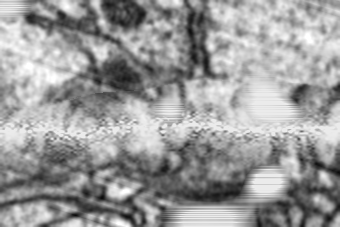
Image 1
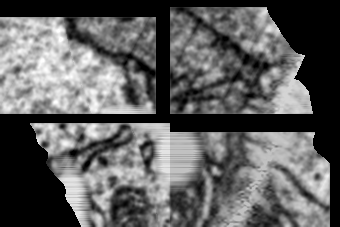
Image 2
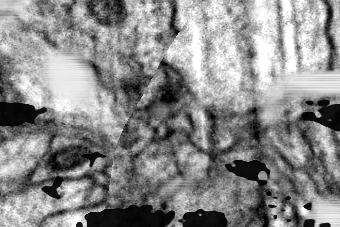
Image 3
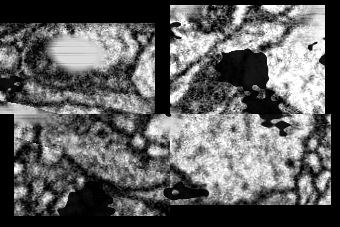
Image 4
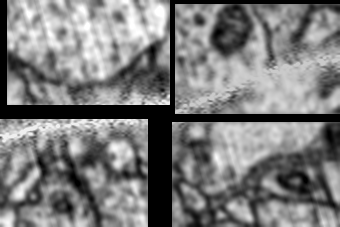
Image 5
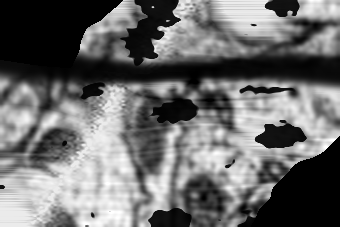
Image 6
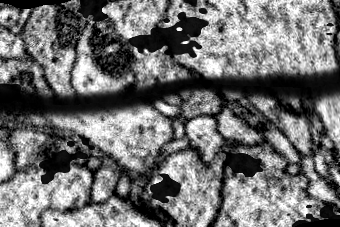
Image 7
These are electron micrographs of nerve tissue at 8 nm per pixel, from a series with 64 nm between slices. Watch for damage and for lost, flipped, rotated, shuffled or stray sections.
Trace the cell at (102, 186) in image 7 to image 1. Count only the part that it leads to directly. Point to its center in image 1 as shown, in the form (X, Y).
(120, 189)

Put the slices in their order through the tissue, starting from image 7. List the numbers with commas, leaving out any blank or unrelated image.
7, 5, 3, 6, 2, 4, 1

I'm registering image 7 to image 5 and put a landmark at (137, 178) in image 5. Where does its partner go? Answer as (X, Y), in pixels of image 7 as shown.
(185, 144)

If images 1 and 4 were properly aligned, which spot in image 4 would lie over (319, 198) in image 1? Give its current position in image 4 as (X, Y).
(20, 191)

